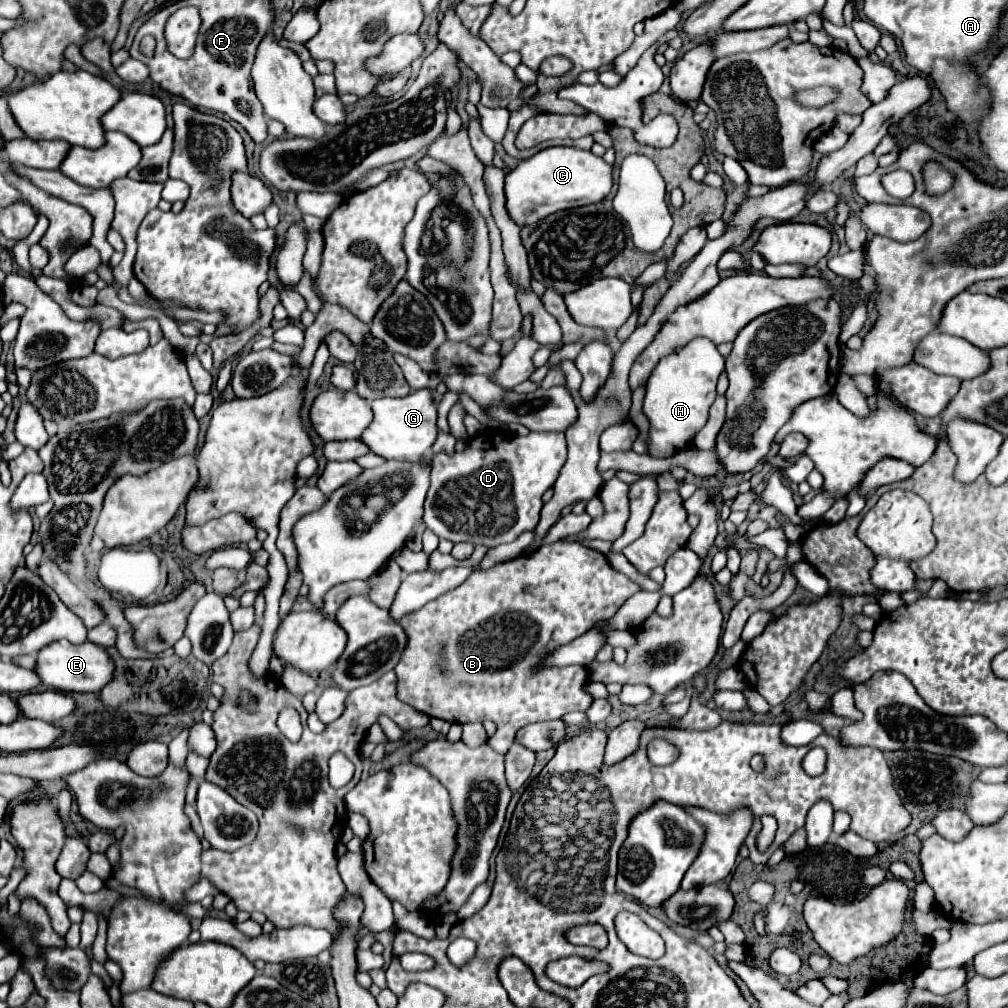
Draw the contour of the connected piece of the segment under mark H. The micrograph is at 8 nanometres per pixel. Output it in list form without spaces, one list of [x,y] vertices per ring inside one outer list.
[[[698,337],[658,363],[650,375],[644,397],[644,413],[650,419],[648,447],[652,457],[672,457],[692,443],[696,433],[704,427],[708,409],[716,399],[716,383],[724,371],[724,361],[710,339]]]

